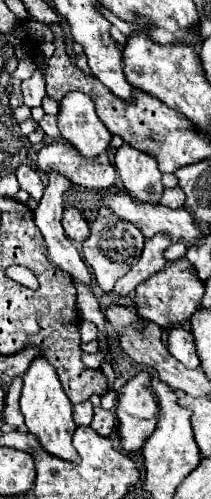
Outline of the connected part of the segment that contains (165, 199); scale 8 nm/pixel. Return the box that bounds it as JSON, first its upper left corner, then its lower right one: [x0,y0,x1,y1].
[160,187,186,209]

